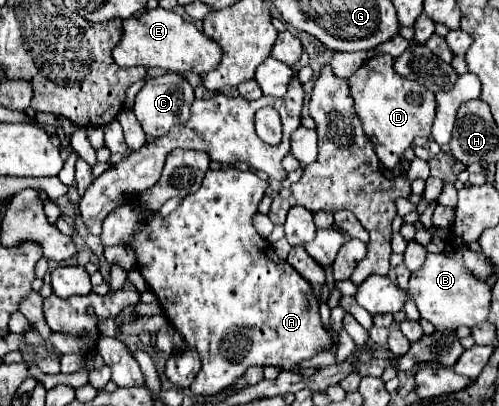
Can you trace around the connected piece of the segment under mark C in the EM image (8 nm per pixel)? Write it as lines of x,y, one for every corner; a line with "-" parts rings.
166,73
154,79
148,79
140,93
136,95
134,103
134,113
138,121
142,123
142,129
146,131
148,137
162,137
166,135
176,123
184,123
190,119
190,107
194,101
194,89
182,75

